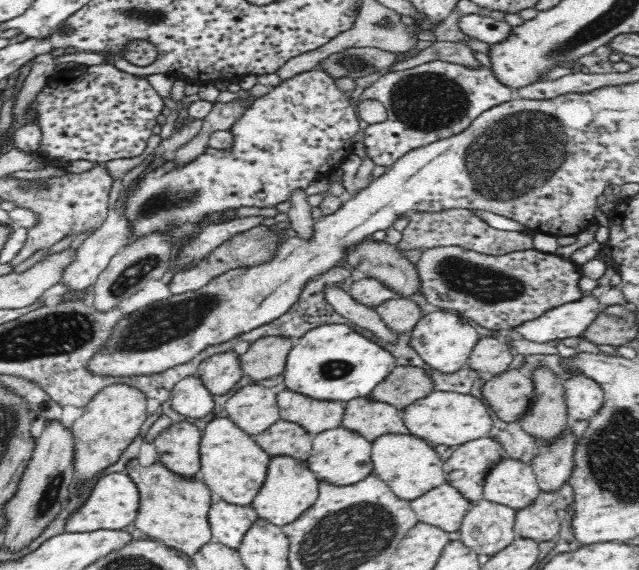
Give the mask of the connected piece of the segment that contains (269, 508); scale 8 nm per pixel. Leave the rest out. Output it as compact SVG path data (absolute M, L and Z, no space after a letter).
M270 456L267 469L266 480L251 505L267 522L282 527L284 524L294 522L302 512L316 502L320 481L306 462L294 460L289 456Z

